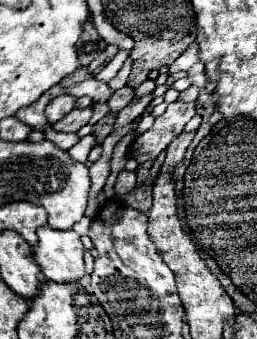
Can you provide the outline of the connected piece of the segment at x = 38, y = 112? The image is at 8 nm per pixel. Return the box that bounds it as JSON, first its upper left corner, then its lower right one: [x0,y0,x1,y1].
[16,85,62,129]

